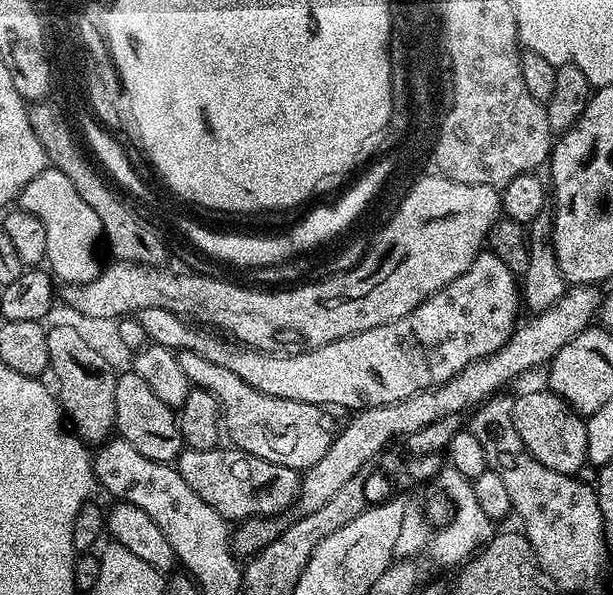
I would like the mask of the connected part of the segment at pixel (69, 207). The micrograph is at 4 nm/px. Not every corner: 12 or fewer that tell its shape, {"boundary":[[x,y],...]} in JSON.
{"boundary":[[47,168],[20,209],[47,232],[48,269],[82,286],[101,273],[101,221],[75,184]]}

